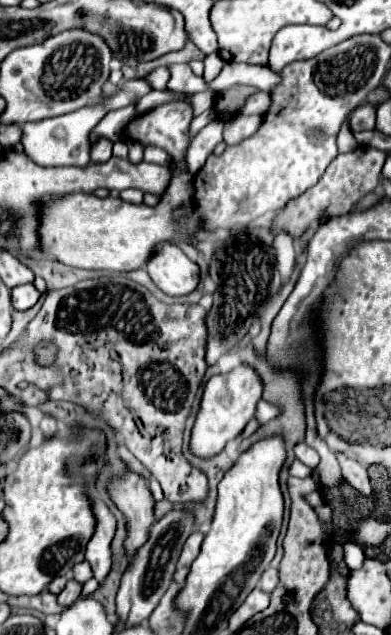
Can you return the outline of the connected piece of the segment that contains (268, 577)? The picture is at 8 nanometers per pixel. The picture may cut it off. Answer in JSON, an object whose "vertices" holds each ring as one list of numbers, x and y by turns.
{"vertices":[[269,567,269,569,263,573,263,577,261,577,261,589,267,591,267,593,271,593,277,583,279,583,279,571,273,569,273,567]]}

